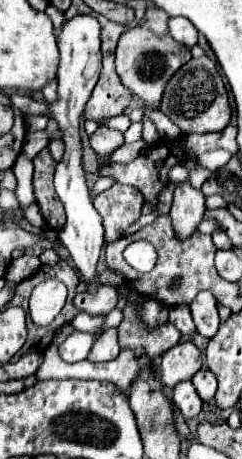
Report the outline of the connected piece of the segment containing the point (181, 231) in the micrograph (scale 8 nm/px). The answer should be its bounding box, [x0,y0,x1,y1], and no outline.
[171,182,205,240]

